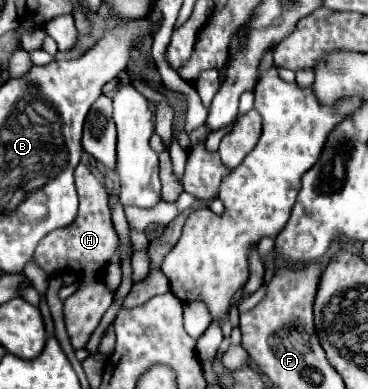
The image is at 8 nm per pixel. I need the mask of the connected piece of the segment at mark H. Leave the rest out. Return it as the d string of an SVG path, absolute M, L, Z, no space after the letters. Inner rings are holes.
M82 163L76 167L74 179L76 179L76 189L80 197L80 211L76 219L68 227L60 227L48 233L48 237L44 237L40 245L36 247L34 255L38 259L38 265L46 273L52 275L52 273L62 273L62 271L72 271L74 275L82 279L82 287L63 301L64 323L70 343L74 349L82 349L112 303L112 293L104 287L102 273L110 255L114 253L118 245L118 235L110 219L108 191L102 185L102 181Z

